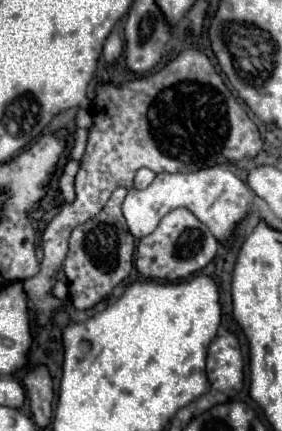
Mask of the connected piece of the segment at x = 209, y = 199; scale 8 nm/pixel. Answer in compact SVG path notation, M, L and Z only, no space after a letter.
M221 166L203 168L189 174L157 174L157 178L145 190L129 188L121 210L123 210L123 218L127 222L129 232L135 238L143 238L157 228L159 220L167 212L181 206L189 208L211 230L217 242L223 244L225 248L233 246L235 242L233 232L239 226L239 222L247 214L257 212L253 192L247 188L247 184L241 182L231 170L225 170Z

